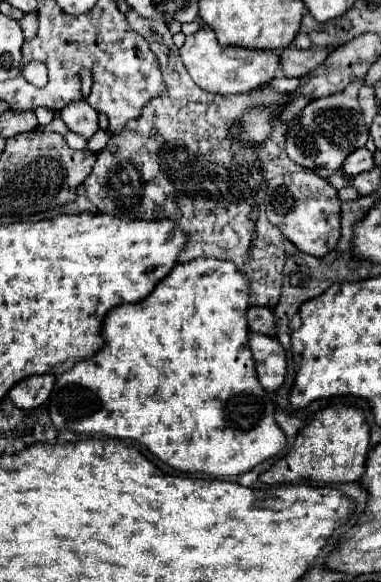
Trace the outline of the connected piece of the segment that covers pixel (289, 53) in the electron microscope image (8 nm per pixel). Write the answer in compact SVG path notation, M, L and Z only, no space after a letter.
M295 46L285 48L281 52L283 74L285 76L305 76L305 74L317 70L325 62L329 52L331 52L331 48L307 48L307 50L299 50Z

